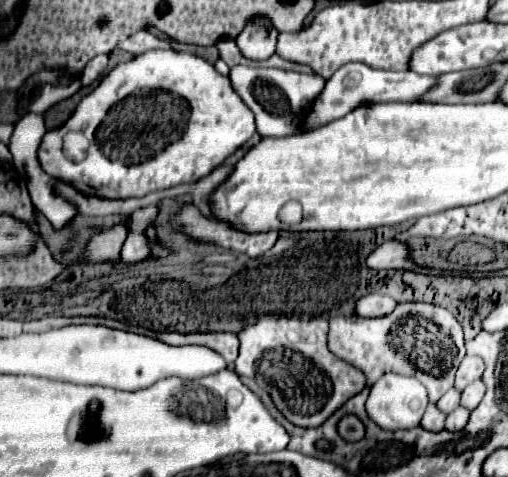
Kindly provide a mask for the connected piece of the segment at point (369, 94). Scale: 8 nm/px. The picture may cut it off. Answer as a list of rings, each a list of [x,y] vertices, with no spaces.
[[[362,62],[344,64],[332,74],[332,78],[326,82],[324,90],[310,104],[310,110],[306,112],[304,120],[300,122],[300,128],[312,130],[312,128],[324,126],[332,120],[346,116],[348,112],[352,112],[354,108],[358,108],[360,104],[366,104],[366,102],[412,102],[412,100],[416,102],[418,96],[422,96],[434,82],[436,82],[436,78],[418,76],[410,70],[406,70],[406,72],[384,72],[384,70],[374,70],[374,68],[370,68]]]

